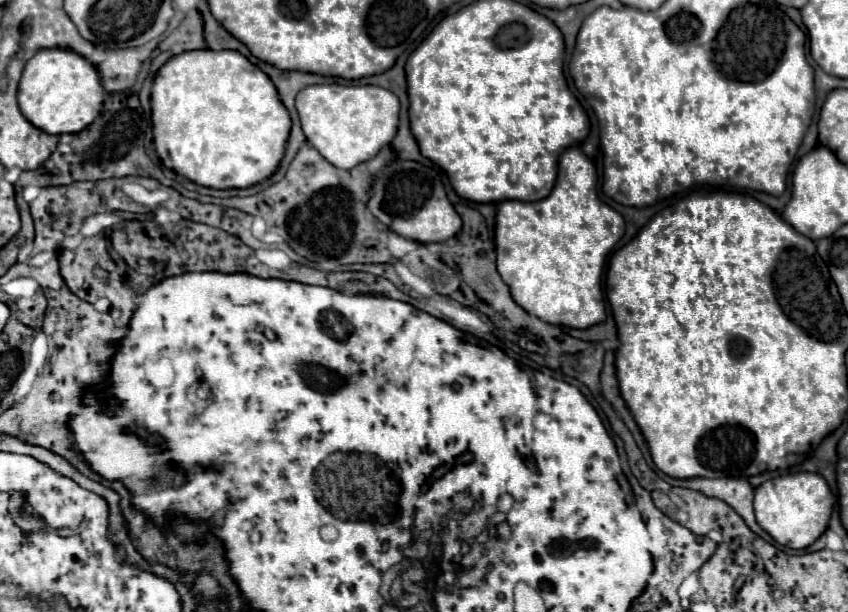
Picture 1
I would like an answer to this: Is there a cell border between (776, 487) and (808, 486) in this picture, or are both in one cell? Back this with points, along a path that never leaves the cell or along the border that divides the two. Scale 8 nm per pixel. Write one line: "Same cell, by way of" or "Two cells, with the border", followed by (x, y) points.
Same cell, by way of (799, 477)

